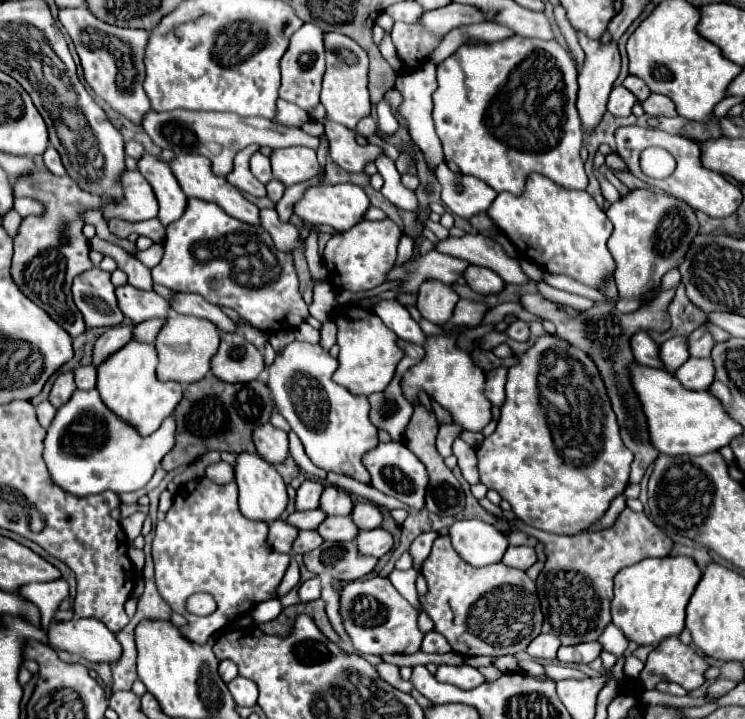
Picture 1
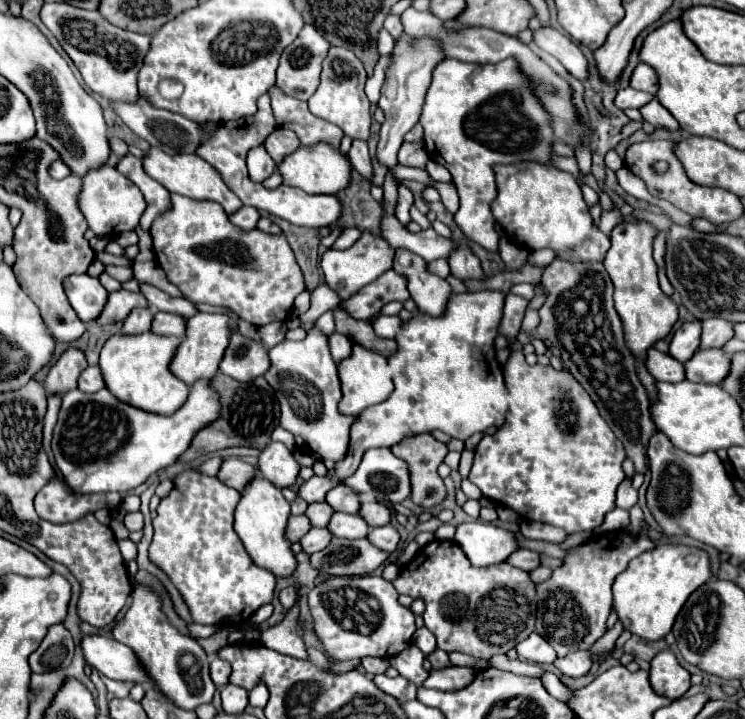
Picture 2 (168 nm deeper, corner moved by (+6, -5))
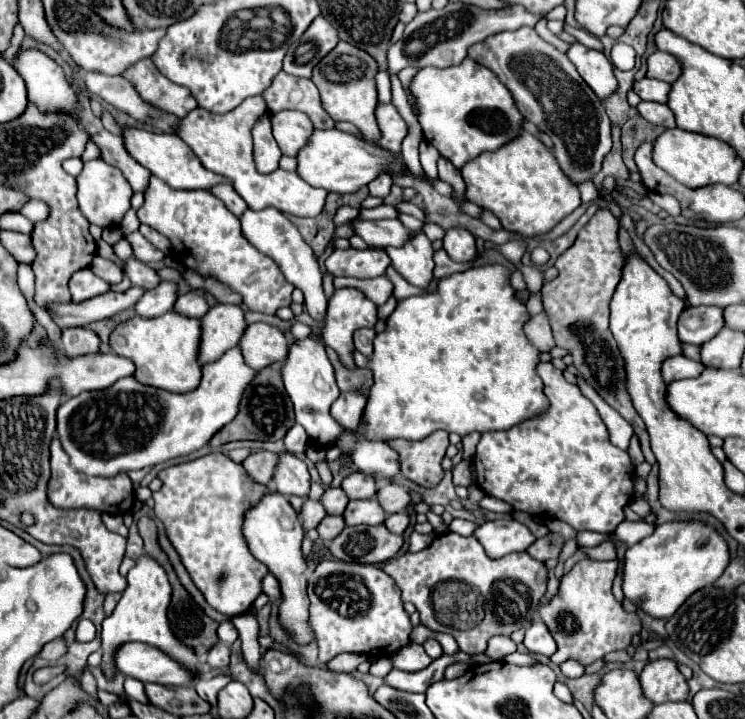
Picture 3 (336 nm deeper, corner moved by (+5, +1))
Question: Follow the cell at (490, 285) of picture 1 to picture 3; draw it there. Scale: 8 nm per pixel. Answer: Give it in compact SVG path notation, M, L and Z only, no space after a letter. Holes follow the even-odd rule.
M450 228L444 236L444 250L456 262L470 262L476 258L474 236L464 228Z

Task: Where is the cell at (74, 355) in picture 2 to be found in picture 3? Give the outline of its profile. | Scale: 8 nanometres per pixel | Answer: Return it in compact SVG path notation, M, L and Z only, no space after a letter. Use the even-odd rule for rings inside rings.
M64 328L62 330L62 350L66 358L98 352L98 346L100 346L100 338L88 328Z

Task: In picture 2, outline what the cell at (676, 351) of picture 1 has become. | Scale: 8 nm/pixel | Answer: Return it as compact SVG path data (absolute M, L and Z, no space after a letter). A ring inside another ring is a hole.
M693 320L693 322L685 322L671 338L671 348L669 354L679 360L679 362L687 362L695 350L701 344L701 320Z

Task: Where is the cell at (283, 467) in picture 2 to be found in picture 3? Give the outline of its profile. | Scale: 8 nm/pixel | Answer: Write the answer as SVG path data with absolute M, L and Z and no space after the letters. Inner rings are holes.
M288 450L278 452L272 486L278 492L282 492L284 496L298 494L304 498L310 490L310 474L306 470L306 464L300 458L296 458L294 454L290 454Z

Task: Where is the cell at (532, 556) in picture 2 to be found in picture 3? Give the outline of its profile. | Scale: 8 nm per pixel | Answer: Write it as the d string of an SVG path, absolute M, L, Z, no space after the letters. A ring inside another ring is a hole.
M548 534L546 538L536 540L526 552L528 552L532 558L544 562L544 560L548 560L548 558L558 558L562 544L564 544L564 538L562 538L562 536L558 536L558 534Z

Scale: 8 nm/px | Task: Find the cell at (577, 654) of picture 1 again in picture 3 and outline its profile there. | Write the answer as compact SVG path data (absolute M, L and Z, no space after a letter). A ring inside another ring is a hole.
M566 660L560 664L560 668L562 668L562 674L568 678L578 678L584 674L584 666L578 660Z

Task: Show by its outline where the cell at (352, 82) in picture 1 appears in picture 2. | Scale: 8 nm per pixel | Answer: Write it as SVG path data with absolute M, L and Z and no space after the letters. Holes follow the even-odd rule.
M331 46L327 58L323 60L321 84L319 84L317 92L309 98L311 114L315 114L323 120L329 120L331 124L337 124L353 140L369 140L371 110L369 110L369 100L363 92L365 80L367 80L367 74L365 74L361 60L347 48Z

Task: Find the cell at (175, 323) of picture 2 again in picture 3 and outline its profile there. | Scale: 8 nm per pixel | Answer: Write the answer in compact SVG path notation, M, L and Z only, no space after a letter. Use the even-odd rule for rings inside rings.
M188 292L176 300L172 312L178 312L188 318L202 318L208 312L208 304L200 292Z

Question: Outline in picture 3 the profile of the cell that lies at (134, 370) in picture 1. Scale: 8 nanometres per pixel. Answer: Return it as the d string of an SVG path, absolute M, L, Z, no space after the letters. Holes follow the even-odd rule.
M166 312L154 320L142 320L140 316L134 316L118 324L118 328L110 334L110 348L114 354L134 362L136 370L132 376L140 384L174 394L186 394L194 390L202 378L202 366L196 362L198 336L198 320L180 316L176 312Z

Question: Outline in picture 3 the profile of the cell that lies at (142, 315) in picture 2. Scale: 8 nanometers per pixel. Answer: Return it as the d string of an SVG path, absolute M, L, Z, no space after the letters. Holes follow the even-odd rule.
M162 282L154 292L144 292L134 310L140 318L158 318L172 310L176 298L176 286L172 282Z

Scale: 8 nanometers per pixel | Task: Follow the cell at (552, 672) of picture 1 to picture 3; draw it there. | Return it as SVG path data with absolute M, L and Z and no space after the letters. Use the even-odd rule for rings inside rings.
M494 636L486 648L486 656L492 660L502 660L512 652L516 652L516 644L508 636Z

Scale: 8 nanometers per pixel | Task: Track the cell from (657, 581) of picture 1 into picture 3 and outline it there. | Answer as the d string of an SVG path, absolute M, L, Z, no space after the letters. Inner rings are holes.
M666 522L656 526L652 536L626 550L622 590L624 596L648 616L668 620L692 592L712 584L728 562L728 546L714 528L702 522Z

